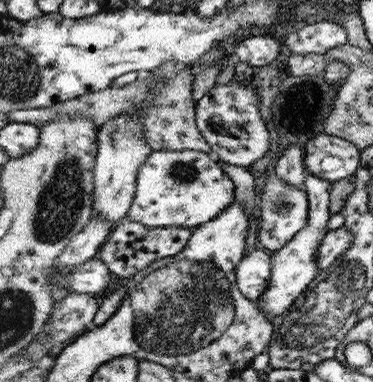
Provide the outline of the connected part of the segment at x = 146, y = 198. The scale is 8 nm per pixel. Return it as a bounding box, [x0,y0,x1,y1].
[128,150,235,229]

